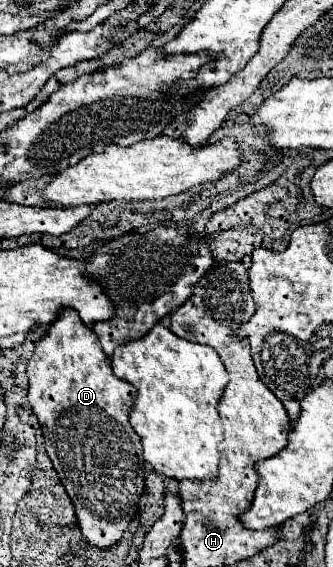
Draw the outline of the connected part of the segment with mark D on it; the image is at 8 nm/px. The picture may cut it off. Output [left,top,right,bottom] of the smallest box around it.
[27,309,145,549]

